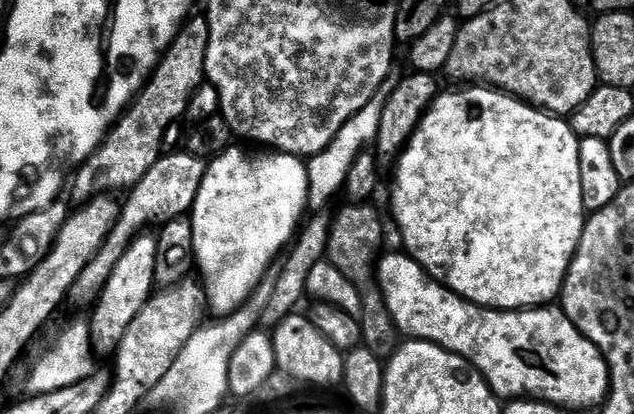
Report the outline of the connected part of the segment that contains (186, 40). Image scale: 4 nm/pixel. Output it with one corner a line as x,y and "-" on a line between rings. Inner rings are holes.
191,16
175,35
174,42
166,48
165,55
150,74
141,93
106,134
100,148
84,164
78,166
69,186
71,202
87,203
96,197
117,194
117,189
129,191
136,183
140,183
140,179
144,179
144,175
148,175
151,167
163,156
162,140
166,137
166,128
173,121
181,122
185,118
190,96
204,84
207,47
208,27
205,16

